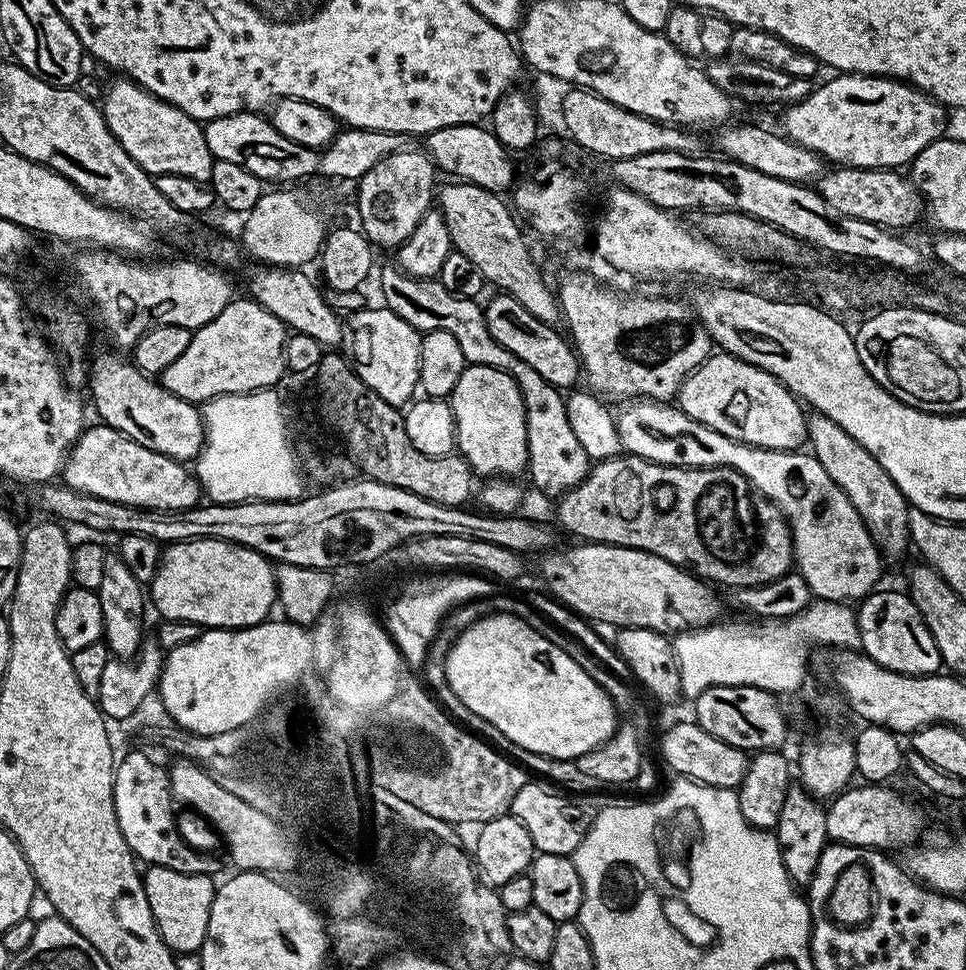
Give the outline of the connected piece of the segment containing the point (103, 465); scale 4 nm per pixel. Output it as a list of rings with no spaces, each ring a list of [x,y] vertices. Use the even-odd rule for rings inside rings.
[[[103,422],[85,427],[62,465],[62,480],[68,487],[106,502],[153,512],[181,512],[201,503],[202,489],[196,476],[183,463],[166,454],[146,450]]]

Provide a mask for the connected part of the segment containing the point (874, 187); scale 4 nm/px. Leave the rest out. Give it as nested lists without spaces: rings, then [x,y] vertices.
[[[833,167],[815,181],[814,187],[821,198],[842,216],[858,218],[862,222],[874,222],[889,230],[904,230],[926,212],[923,196],[907,175],[891,168]]]

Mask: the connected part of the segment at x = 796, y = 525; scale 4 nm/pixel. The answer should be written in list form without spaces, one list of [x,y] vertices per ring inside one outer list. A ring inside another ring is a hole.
[[[640,398],[625,408],[628,409],[616,416],[620,447],[625,453],[639,456],[641,460],[669,464],[675,468],[732,468],[744,475],[763,499],[776,505],[792,530],[795,571],[806,582],[806,586],[810,586],[813,597],[859,602],[879,585],[876,583],[880,580],[882,553],[866,530],[858,510],[854,510],[850,498],[842,494],[834,478],[830,478],[830,474],[822,470],[822,462],[818,462],[815,456],[804,450],[779,452],[769,448],[756,448],[752,444],[740,444],[737,440],[726,438],[726,434],[718,434],[718,430],[690,418],[679,406],[668,402]]]

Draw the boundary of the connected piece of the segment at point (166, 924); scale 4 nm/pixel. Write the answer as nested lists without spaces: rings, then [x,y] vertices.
[[[152,866],[143,873],[146,902],[150,902],[152,917],[156,920],[156,929],[166,946],[174,954],[196,954],[204,945],[206,930],[210,926],[210,906],[216,897],[217,885],[212,884],[208,874],[186,874],[178,870],[170,870],[166,866]]]

